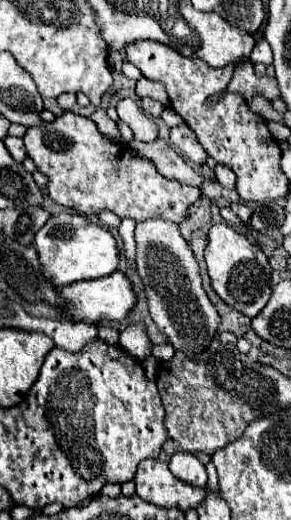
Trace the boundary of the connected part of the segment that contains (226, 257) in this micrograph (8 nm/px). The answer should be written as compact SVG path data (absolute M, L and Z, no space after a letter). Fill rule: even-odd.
M214 224L208 234L208 246L204 250L204 258L208 264L208 276L212 280L214 292L234 310L254 318L270 298L270 282L272 282L272 266L268 256L260 250L258 244L252 244L246 236L238 234L228 224Z

